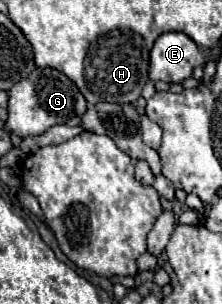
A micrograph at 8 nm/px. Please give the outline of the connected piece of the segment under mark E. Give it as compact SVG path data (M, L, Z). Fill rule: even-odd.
M182 32L162 34L150 52L150 80L168 84L184 82L196 66L204 66L204 56L194 40Z

